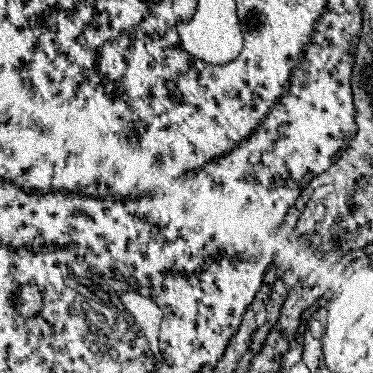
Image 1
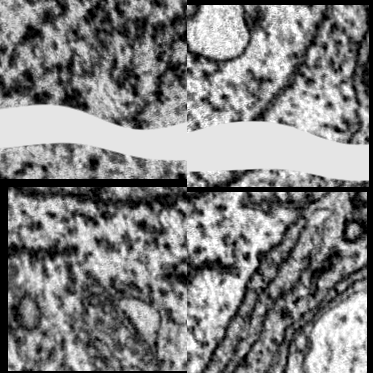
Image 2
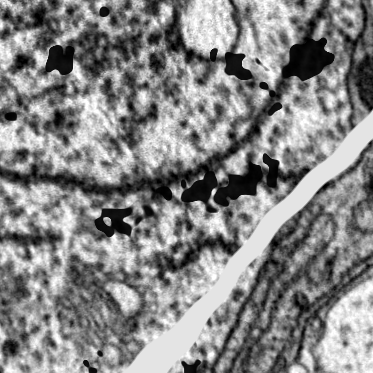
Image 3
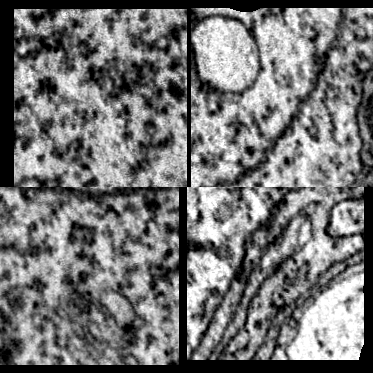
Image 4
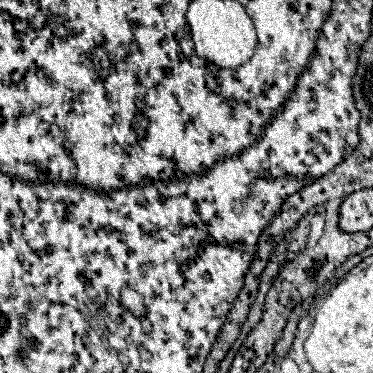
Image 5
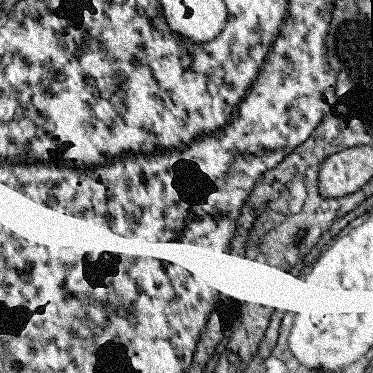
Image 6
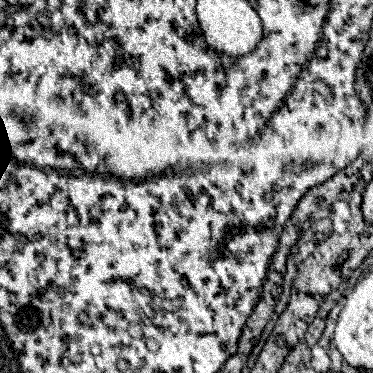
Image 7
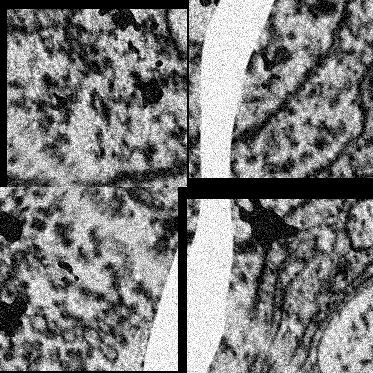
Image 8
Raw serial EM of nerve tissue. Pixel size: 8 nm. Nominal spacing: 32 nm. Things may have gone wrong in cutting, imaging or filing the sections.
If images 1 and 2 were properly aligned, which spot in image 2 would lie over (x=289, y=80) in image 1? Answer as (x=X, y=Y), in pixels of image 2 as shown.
(x=293, y=74)

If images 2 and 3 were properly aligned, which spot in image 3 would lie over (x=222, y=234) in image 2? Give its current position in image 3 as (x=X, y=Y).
(x=224, y=213)

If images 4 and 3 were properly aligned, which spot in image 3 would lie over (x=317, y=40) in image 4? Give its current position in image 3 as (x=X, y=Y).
(x=302, y=7)

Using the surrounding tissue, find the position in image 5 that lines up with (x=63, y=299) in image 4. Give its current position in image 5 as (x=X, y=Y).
(x=78, y=296)

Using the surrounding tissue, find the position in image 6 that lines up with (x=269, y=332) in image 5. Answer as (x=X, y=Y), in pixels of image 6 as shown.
(x=252, y=335)

